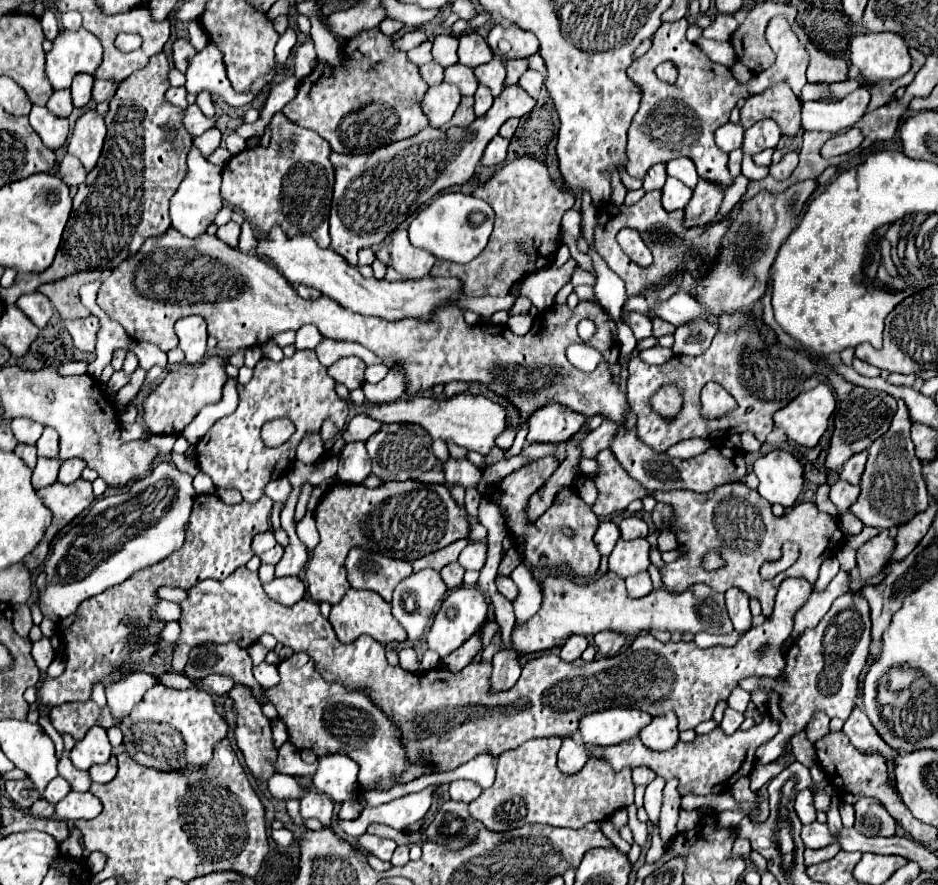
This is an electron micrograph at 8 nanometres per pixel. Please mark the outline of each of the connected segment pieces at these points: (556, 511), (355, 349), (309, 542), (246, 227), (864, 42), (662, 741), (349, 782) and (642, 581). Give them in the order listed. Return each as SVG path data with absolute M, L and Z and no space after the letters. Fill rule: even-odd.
M546 456L540 458L532 464L528 464L526 468L520 468L512 474L508 474L506 478L502 478L492 494L490 500L500 508L500 514L506 520L508 526L508 536L512 538L514 544L524 544L524 558L532 568L542 568L544 566L562 565L568 566L572 572L576 573L576 580L590 580L594 578L594 574L598 572L598 564L600 564L600 552L592 540L600 520L598 516L592 512L590 506L584 506L584 500L578 496L576 490L572 488L562 488L556 498L554 504L536 520L536 522L528 522L528 498L540 490L540 486L544 486L544 482L552 476L552 472L560 466L560 462L554 456ZM565 526L568 526L574 533L574 536L568 537L563 533Z
M322 340L314 352L318 354L318 360L328 368L334 360L338 360L340 356L358 356L362 358L365 364L379 364L383 360L378 356L374 356L368 348L364 348L362 344L354 344L354 342L338 342L338 340Z
M306 512L303 519L297 524L296 532L301 542L308 548L308 551L312 552L320 541L313 512Z
M244 221L241 225L241 234L239 239L239 248L242 251L254 251L257 246L257 238L249 222Z
M892 32L860 34L850 44L850 62L868 82L896 80L910 70L908 44Z
M674 714L652 718L652 722L640 732L640 740L652 750L672 750L678 742L678 718Z
M328 754L318 758L314 786L318 792L330 796L334 802L352 800L358 796L358 770L360 766L344 754Z
M648 572L628 578L628 580L626 580L626 590L628 590L628 596L630 596L630 598L648 596L648 594L652 592L652 582L650 582Z

